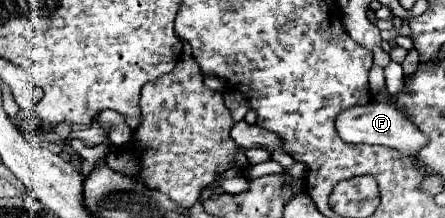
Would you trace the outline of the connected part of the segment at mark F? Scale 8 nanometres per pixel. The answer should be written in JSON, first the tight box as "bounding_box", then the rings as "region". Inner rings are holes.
{"bounding_box":[337,100,429,156],"region":[[[391,100],[371,102],[365,106],[355,106],[355,108],[341,112],[339,120],[337,120],[337,132],[345,142],[379,144],[379,146],[395,148],[407,156],[415,156],[421,148],[425,148],[429,144],[429,138],[419,128],[415,128],[415,124]]]}

